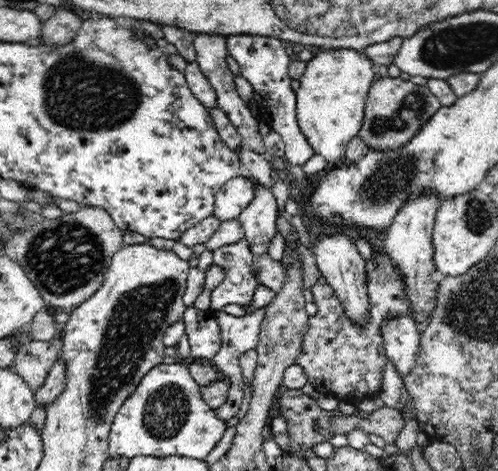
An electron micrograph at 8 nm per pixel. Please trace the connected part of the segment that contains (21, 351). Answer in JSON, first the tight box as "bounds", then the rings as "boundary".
{"bounds":[12,340,59,390],"boundary":[[[28,340],[19,345],[12,368],[32,389],[36,390],[45,384],[58,357],[59,351],[49,342]]]}

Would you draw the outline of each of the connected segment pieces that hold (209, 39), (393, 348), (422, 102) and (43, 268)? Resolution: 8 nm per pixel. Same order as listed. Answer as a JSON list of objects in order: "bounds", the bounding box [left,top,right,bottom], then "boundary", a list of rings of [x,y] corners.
[{"bounds":[193,34,264,153],"boundary":[[[196,34],[193,38],[193,45],[197,54],[197,65],[208,77],[210,84],[214,87],[217,96],[217,106],[229,118],[229,121],[237,128],[242,135],[244,146],[250,147],[256,153],[264,153],[263,138],[258,134],[259,120],[252,114],[251,106],[244,103],[236,91],[235,75],[228,67],[228,47],[226,46],[226,36],[218,34]]]},{"bounds":[382,317,421,377],"boundary":[[[412,317],[388,320],[382,324],[382,335],[389,362],[396,367],[400,376],[408,377],[415,368],[421,344],[416,322]]]},{"bounds":[355,77,442,152],"boundary":[[[382,77],[373,82],[365,98],[363,125],[355,137],[369,150],[380,152],[398,150],[408,144],[442,107],[441,102],[430,92],[427,85],[419,86],[400,77]]]},{"bounds":[8,206,123,310],"boundary":[[[81,206],[77,213],[66,213],[59,219],[45,219],[44,222],[34,222],[22,228],[11,240],[8,252],[27,278],[38,288],[49,308],[70,310],[88,301],[103,286],[105,275],[112,265],[113,258],[123,248],[122,234],[112,220],[112,217],[100,208]]]}]

